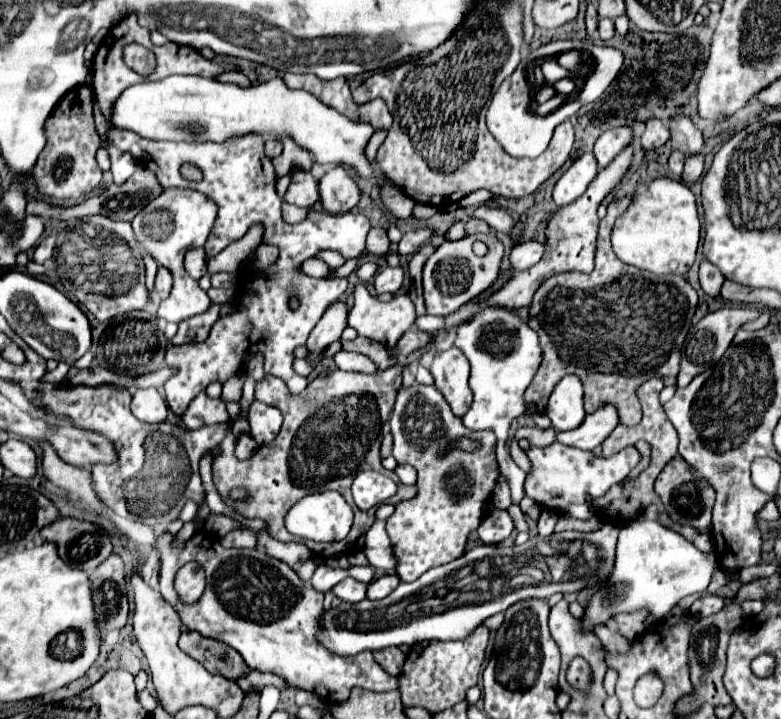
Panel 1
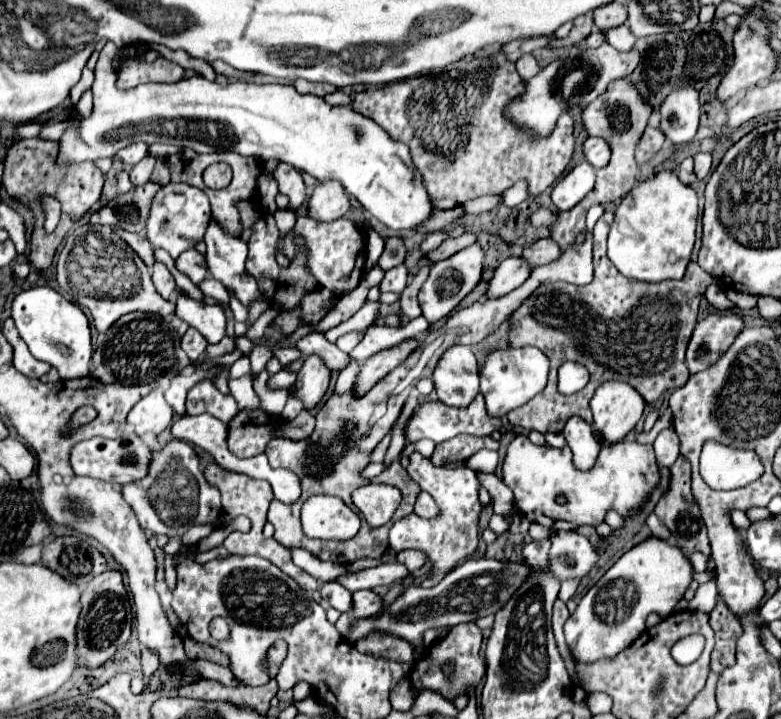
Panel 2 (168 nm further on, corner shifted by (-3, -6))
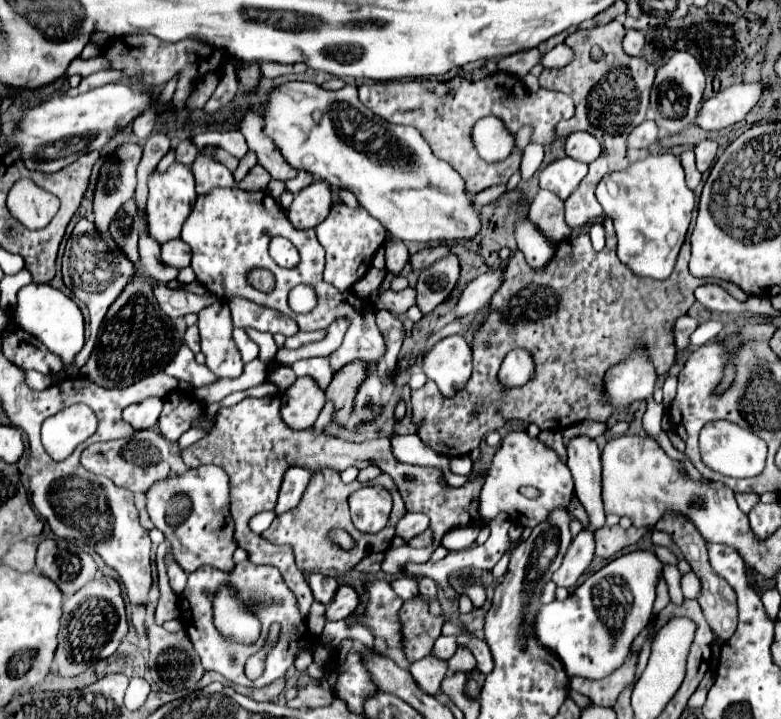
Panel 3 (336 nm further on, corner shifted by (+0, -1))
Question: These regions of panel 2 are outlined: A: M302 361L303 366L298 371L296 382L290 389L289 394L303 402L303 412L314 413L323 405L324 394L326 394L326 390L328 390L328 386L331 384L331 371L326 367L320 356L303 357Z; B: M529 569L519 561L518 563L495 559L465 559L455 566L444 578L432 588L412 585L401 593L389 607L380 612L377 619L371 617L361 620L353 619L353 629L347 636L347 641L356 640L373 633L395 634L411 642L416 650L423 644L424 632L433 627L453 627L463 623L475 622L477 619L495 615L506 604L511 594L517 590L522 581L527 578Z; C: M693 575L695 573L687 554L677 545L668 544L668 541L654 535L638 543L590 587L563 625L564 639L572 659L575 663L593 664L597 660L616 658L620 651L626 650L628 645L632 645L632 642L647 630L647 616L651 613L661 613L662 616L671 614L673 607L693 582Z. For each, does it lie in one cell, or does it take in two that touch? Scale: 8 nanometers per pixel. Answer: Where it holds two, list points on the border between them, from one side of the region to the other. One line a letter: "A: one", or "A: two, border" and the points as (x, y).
A: one
B: one
C: one

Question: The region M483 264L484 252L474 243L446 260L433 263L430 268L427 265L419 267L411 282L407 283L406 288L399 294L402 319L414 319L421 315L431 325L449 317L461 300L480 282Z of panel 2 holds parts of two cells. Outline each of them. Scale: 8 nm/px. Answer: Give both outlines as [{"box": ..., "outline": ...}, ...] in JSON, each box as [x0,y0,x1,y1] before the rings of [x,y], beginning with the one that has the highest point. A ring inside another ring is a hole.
[{"box":[417,243,484,325],"outline":[[[476,243],[460,250],[446,260],[432,264],[429,268],[428,279],[422,285],[417,296],[422,310],[421,316],[428,321],[429,325],[449,317],[455,311],[461,300],[480,282],[483,264],[484,252]]]},{"box":[399,267,429,320],"outline":[[[419,267],[419,271],[415,273],[410,283],[407,283],[406,288],[399,294],[399,305],[401,317],[404,320],[414,319],[422,315],[422,310],[418,303],[417,296],[422,285],[428,279],[429,267]]]}]

